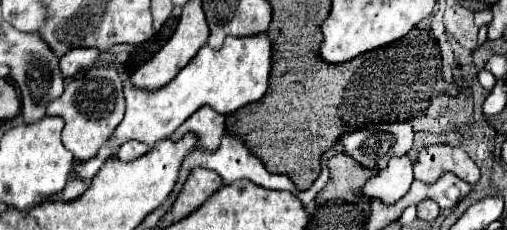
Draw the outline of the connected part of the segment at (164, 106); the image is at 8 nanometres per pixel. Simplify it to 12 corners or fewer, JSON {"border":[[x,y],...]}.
{"border":[[266,32],[208,44],[162,90],[124,82],[110,146],[72,174],[90,182],[122,142],[152,148],[204,104],[232,114],[266,94]]}

